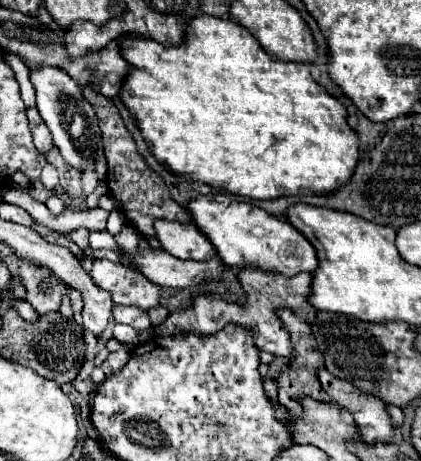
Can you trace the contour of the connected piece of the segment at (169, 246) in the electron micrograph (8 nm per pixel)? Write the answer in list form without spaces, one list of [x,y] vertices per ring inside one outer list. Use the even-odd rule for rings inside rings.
[[[158,220],[156,234],[162,248],[182,260],[206,260],[216,252],[212,242],[194,224]]]

